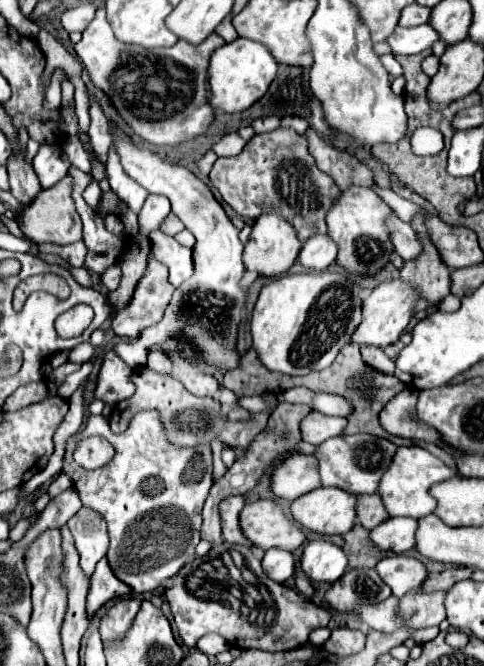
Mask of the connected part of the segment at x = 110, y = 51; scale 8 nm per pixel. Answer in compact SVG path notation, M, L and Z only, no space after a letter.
M98 8L94 20L82 32L82 40L74 44L74 50L84 62L94 86L100 88L106 96L110 96L112 106L118 110L118 114L122 114L122 120L132 128L134 134L140 132L140 138L154 146L180 146L206 134L206 130L216 120L214 110L208 104L208 96L206 96L206 72L208 72L210 54L222 44L224 38L220 38L218 34L210 34L202 44L196 46L186 40L178 40L170 48L142 48L142 46L122 44L120 40L114 38L104 8Z

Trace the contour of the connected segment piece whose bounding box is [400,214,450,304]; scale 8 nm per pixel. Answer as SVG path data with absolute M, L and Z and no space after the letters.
M416 214L412 228L422 240L422 256L418 256L418 260L404 262L400 278L412 282L424 300L438 304L450 294L450 268L442 262L438 250L432 246L430 234L426 232L426 214Z

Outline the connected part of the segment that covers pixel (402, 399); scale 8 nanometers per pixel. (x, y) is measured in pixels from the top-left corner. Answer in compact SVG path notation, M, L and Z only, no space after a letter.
M406 388L402 394L390 400L386 408L380 412L380 424L388 434L400 438L418 438L424 442L438 444L438 434L432 432L426 424L418 422L416 398L418 392L414 388Z

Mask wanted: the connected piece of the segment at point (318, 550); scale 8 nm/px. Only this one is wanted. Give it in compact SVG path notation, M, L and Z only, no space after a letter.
M312 540L304 548L302 568L312 582L336 582L348 568L348 554L330 540Z

